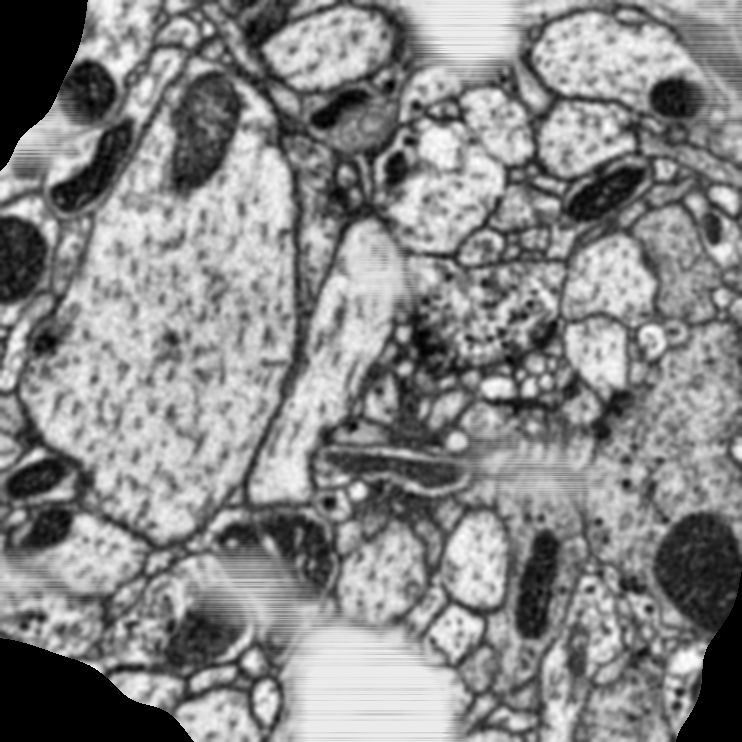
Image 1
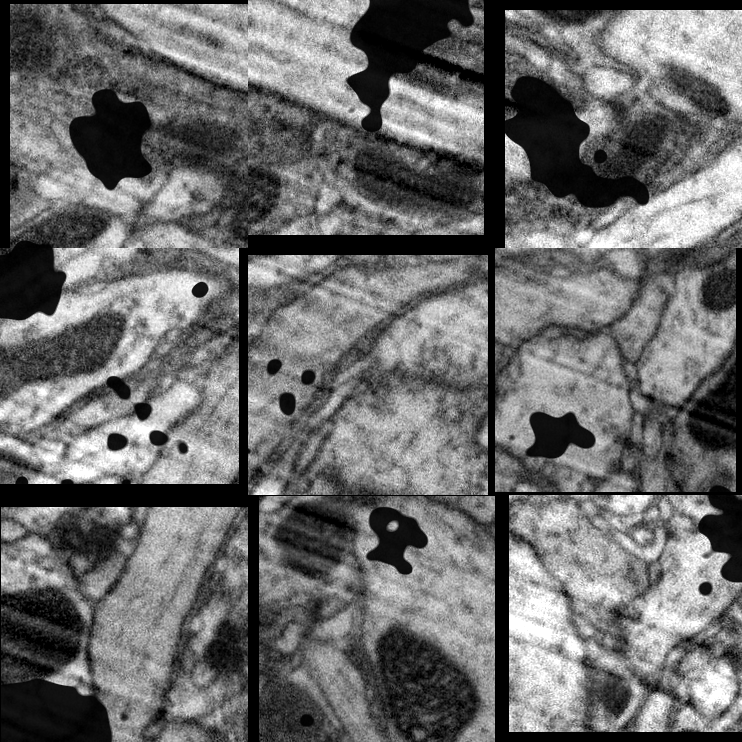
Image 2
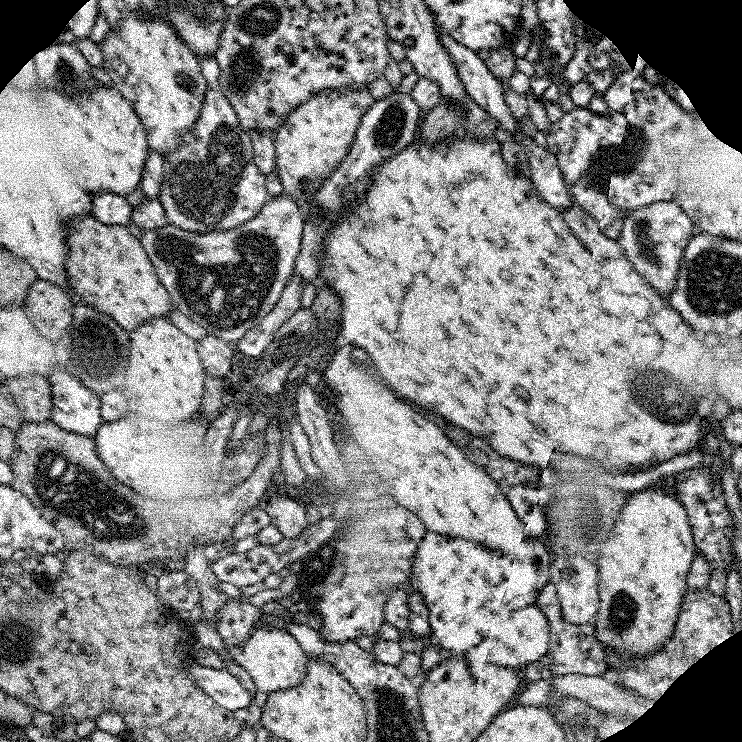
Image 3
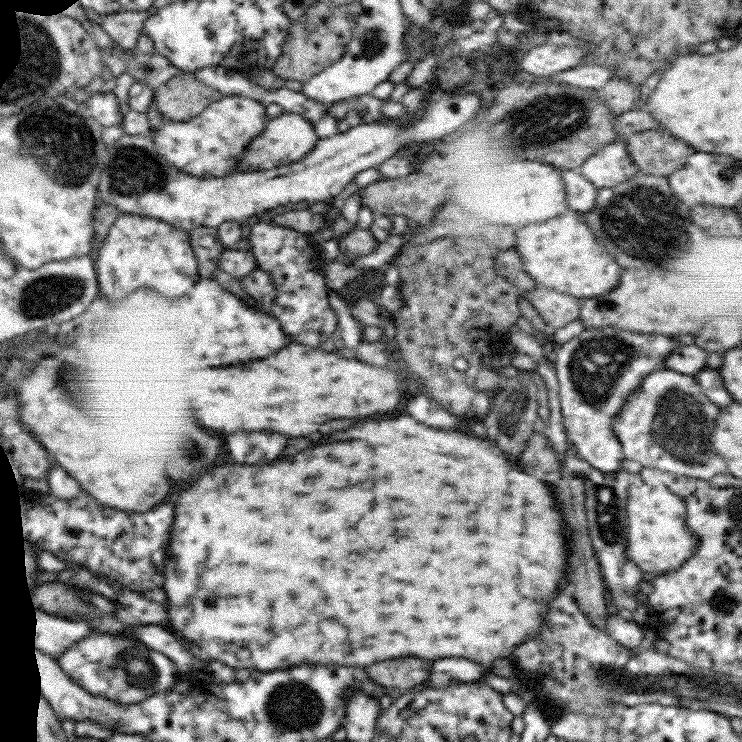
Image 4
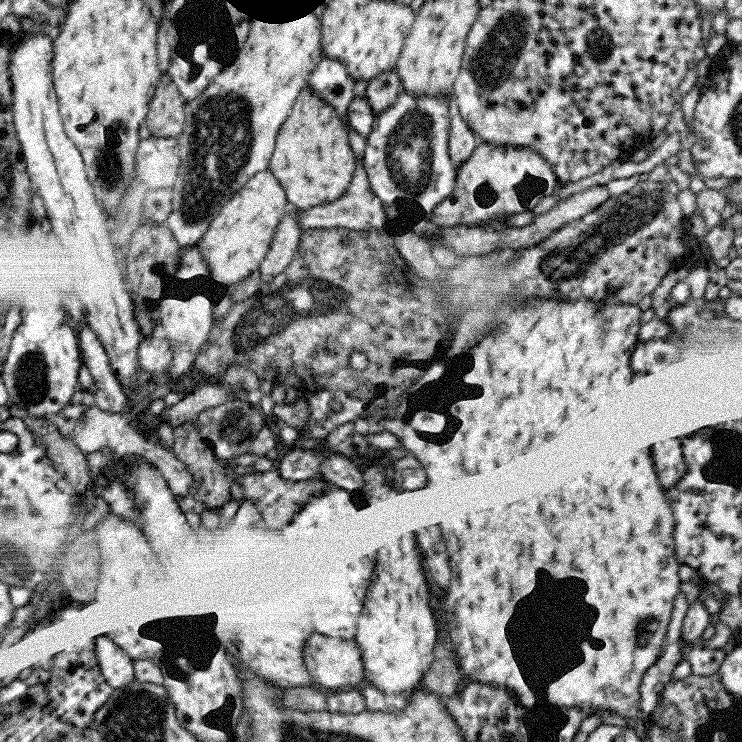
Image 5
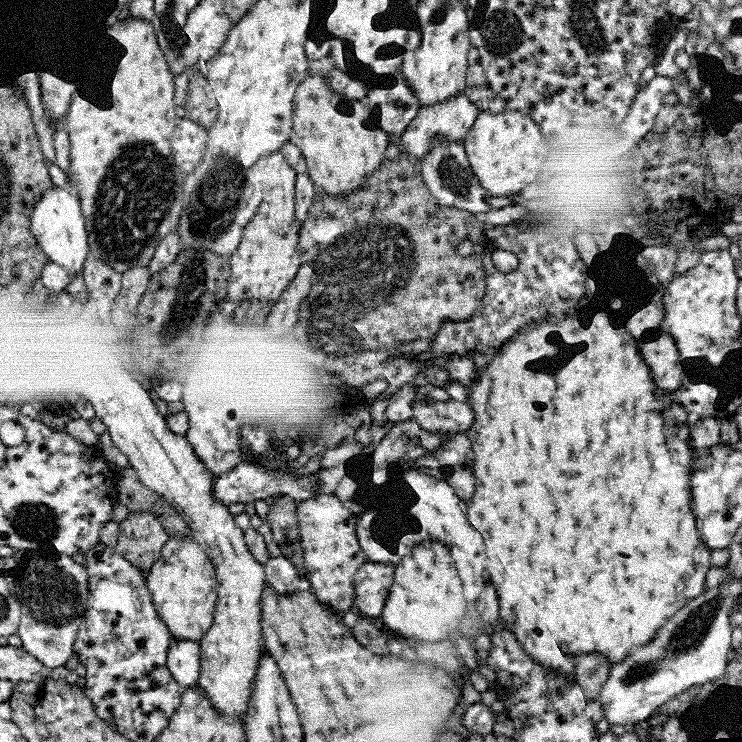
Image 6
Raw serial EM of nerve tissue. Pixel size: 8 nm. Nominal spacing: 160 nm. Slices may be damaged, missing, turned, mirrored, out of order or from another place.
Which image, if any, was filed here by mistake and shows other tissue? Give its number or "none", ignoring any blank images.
2

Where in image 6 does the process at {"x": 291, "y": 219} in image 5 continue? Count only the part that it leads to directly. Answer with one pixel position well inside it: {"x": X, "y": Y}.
{"x": 282, "y": 319}

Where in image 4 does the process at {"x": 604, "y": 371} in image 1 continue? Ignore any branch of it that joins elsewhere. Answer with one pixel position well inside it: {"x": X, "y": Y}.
{"x": 285, "y": 140}

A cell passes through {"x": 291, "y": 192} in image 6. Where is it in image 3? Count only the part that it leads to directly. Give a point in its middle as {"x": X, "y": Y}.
{"x": 164, "y": 381}

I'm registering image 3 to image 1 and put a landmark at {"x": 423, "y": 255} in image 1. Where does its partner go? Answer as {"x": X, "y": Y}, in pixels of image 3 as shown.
{"x": 418, "y": 536}

